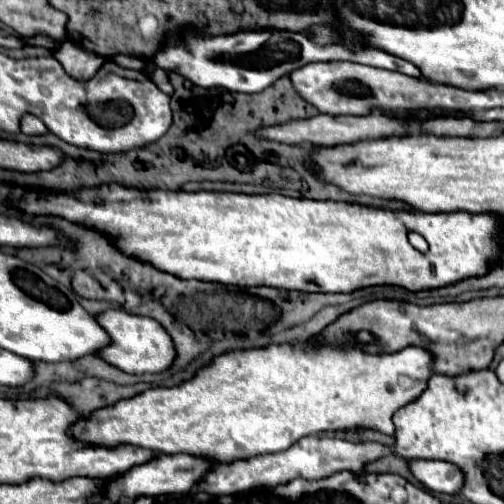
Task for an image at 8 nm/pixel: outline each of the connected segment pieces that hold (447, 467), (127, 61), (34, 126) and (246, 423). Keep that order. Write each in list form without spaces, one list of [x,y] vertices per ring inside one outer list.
[[[409,460],[413,478],[431,492],[457,494],[463,484],[463,474],[457,466],[439,460]]]
[[[117,54],[113,60],[115,60],[119,66],[123,66],[123,68],[131,68],[131,70],[143,70],[143,66],[147,66],[145,60],[141,60],[141,58],[133,58],[133,56],[123,56],[123,54]]]
[[[25,114],[21,118],[21,132],[23,134],[31,134],[31,136],[41,136],[41,134],[47,134],[47,126],[43,126],[43,122],[39,122],[37,116],[31,116],[31,114]]]
[[[301,340],[297,344],[269,344],[265,348],[249,348],[249,350],[229,350],[223,352],[219,356],[213,356],[213,360],[199,368],[197,374],[191,380],[185,380],[179,386],[173,388],[151,388],[145,390],[143,394],[137,394],[129,400],[121,400],[111,408],[101,408],[97,412],[93,412],[89,418],[77,422],[71,428],[71,434],[75,438],[81,438],[83,442],[93,442],[93,444],[101,444],[101,446],[117,446],[117,444],[135,444],[141,448],[149,448],[153,452],[159,454],[193,454],[193,456],[203,456],[209,458],[211,462],[233,462],[233,460],[241,460],[241,458],[251,458],[251,456],[259,456],[259,454],[269,454],[269,452],[283,452],[289,446],[293,446],[297,440],[301,440],[303,436],[309,434],[317,434],[317,432],[335,432],[335,430],[351,430],[351,428],[371,428],[371,430],[379,430],[383,434],[393,434],[395,426],[391,422],[391,416],[407,406],[409,402],[417,400],[423,390],[427,388],[429,378],[435,374],[433,372],[433,356],[429,350],[425,348],[403,348],[399,352],[383,352],[383,354],[363,354],[363,350],[331,350],[331,346],[321,346],[321,350],[313,350],[315,346],[307,346],[307,340]]]

